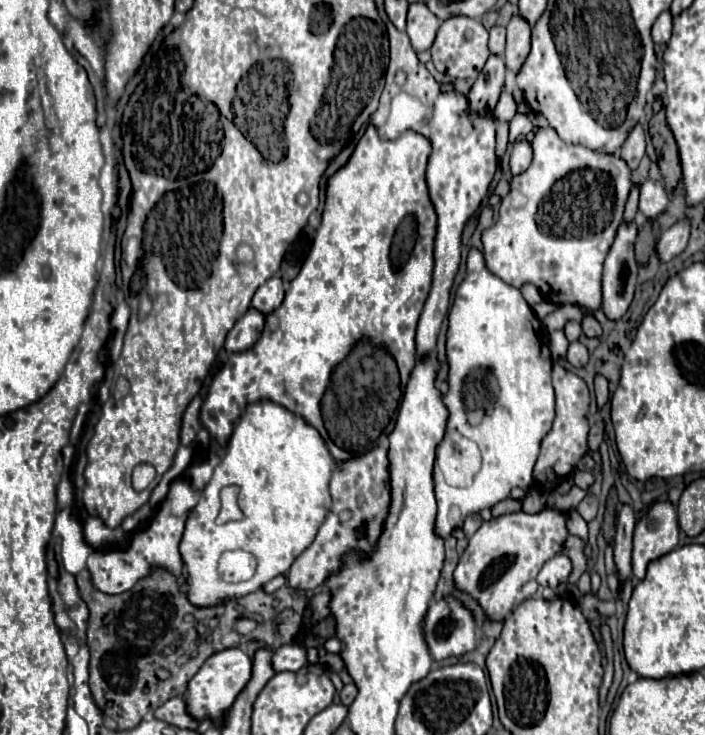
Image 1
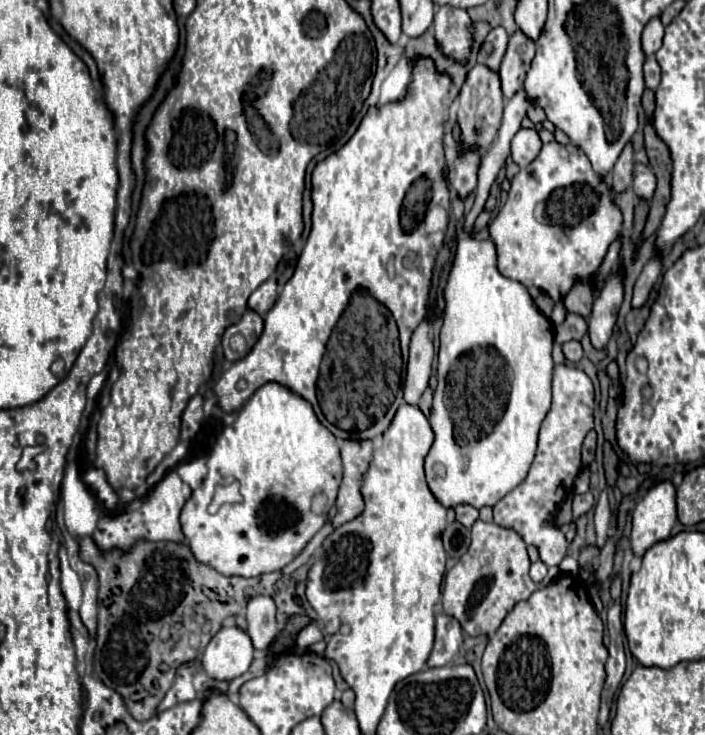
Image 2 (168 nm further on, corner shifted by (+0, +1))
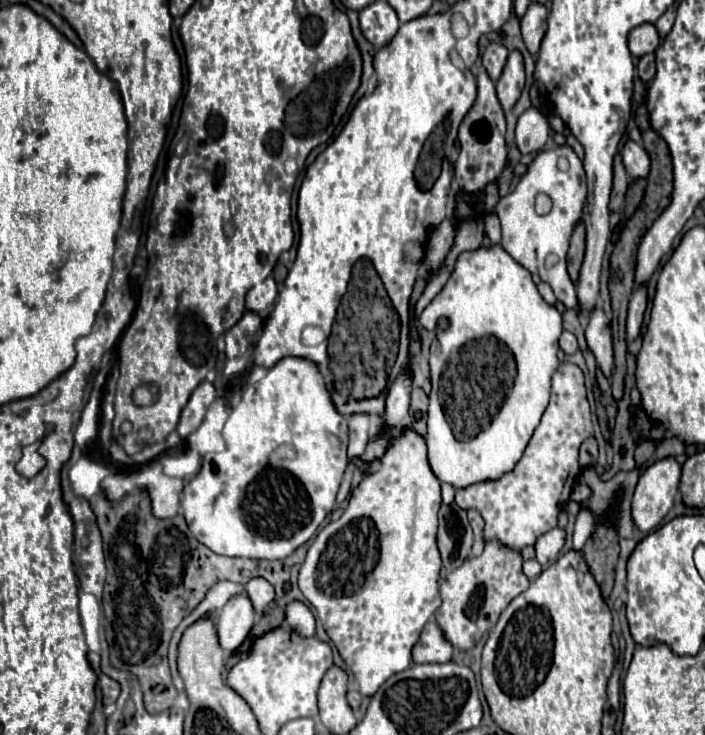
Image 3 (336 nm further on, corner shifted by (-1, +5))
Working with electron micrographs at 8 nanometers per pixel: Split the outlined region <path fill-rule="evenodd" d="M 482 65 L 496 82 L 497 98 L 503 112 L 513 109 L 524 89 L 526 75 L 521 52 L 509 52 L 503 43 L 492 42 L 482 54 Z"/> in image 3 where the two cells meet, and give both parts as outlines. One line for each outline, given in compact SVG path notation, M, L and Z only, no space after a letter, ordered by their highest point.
M492 42L482 54L482 65L491 81L496 82L501 78L502 71L507 64L509 51L503 43Z
M509 52L501 78L496 81L497 98L501 102L503 112L513 109L519 97L521 97L525 80L524 60L521 52Z

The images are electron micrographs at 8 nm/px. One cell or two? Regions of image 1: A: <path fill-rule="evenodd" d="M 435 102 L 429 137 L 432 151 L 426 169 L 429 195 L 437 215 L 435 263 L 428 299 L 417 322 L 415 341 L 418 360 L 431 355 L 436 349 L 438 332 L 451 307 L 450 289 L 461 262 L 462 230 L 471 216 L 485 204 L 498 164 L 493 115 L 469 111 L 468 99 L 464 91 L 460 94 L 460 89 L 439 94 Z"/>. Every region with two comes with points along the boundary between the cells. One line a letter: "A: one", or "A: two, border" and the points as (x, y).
A: one

